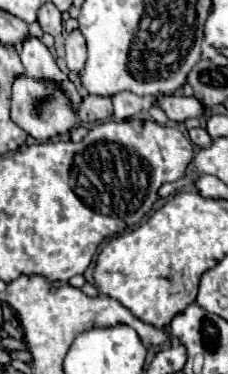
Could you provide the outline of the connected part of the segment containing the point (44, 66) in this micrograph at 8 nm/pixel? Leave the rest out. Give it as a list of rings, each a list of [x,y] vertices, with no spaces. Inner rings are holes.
[[[29,35],[23,43],[21,43],[21,61],[25,67],[25,73],[29,77],[37,77],[37,79],[51,79],[57,81],[61,85],[61,89],[65,89],[65,93],[69,93],[69,99],[73,101],[73,107],[79,107],[81,97],[75,91],[75,85],[67,79],[65,73],[61,73],[61,69],[57,67],[53,55],[49,53],[49,49],[33,35]]]

